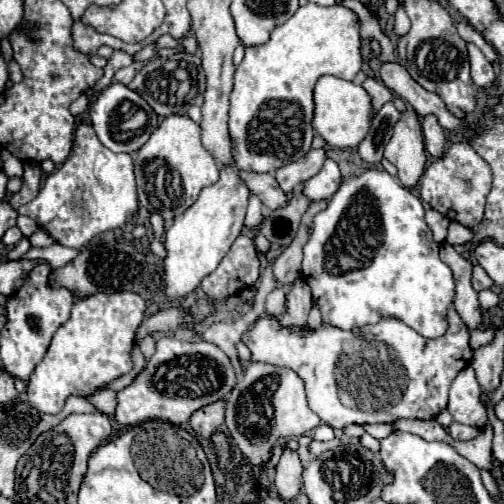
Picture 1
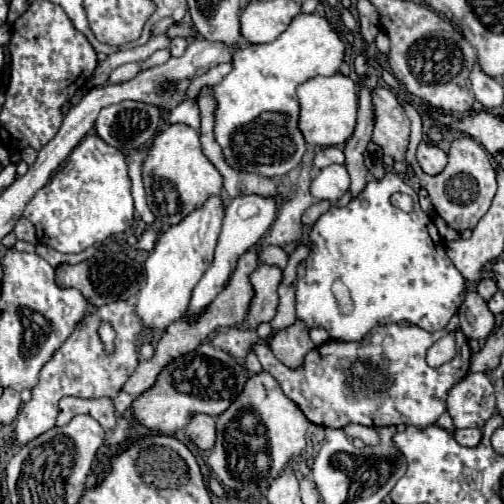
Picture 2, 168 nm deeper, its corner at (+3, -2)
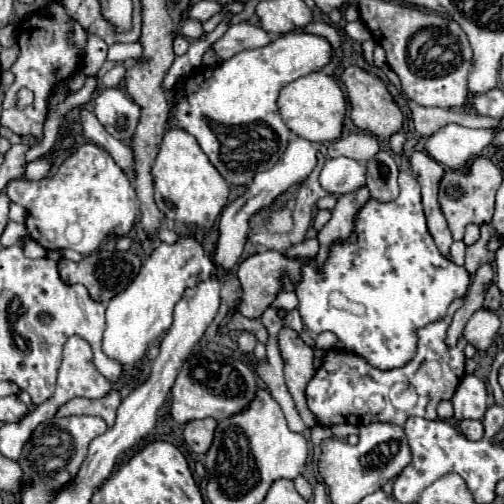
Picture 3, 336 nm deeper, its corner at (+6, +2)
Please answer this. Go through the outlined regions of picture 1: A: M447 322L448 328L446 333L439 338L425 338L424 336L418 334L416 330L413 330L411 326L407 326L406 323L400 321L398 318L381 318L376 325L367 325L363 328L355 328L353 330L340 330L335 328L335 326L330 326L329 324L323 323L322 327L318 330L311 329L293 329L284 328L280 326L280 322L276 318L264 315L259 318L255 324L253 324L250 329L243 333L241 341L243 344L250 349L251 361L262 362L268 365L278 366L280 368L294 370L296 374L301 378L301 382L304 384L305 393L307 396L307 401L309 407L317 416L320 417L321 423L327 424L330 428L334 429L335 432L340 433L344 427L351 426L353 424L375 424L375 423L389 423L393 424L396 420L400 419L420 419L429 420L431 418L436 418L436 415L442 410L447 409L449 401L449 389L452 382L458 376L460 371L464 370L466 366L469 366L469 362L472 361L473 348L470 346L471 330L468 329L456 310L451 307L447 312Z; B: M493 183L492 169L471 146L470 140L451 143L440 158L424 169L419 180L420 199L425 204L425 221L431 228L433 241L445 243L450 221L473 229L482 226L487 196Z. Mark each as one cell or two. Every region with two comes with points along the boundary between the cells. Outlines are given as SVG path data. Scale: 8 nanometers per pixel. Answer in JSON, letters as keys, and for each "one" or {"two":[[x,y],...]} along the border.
{"A":"one","B":{"two":[[426,207],[430,206],[436,209],[451,220]]}}

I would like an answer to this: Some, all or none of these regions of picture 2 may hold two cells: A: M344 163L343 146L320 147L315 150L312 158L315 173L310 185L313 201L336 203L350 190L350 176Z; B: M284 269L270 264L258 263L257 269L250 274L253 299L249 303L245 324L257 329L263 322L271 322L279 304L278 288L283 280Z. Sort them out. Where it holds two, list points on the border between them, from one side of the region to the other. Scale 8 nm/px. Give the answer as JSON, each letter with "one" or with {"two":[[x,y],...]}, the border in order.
{"A":{"two":[[343,165],[330,163],[315,171]]},"B":"one"}

